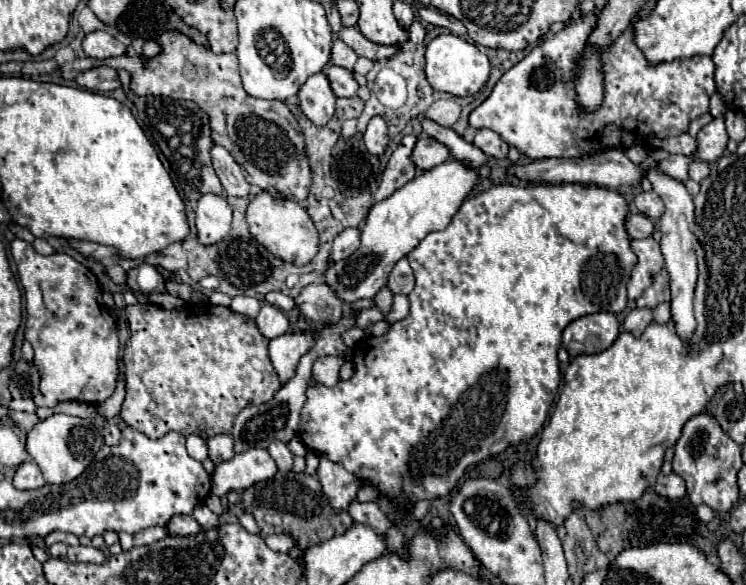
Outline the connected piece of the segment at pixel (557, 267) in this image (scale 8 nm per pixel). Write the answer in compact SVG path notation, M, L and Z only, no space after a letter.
M506 183L494 185L488 191L468 197L446 229L428 233L418 243L418 247L412 249L412 255L408 255L408 261L416 275L416 287L408 295L410 315L402 321L396 321L386 335L366 337L354 347L354 375L350 379L340 381L334 387L308 387L308 399L302 409L298 431L304 445L316 453L326 453L332 461L342 463L350 473L370 481L372 485L378 485L382 493L388 493L388 497L400 497L404 493L414 503L420 499L436 499L448 495L464 475L468 465L482 463L490 455L504 451L508 445L530 439L544 425L558 393L560 367L556 351L562 343L564 327L582 315L598 311L620 313L626 307L626 283L630 279L632 267L636 265L636 255L630 249L630 235L624 227L628 213L628 203L618 191L604 187L586 187L580 183L536 187L516 187Z

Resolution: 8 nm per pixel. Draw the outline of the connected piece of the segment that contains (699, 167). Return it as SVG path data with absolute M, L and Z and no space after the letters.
M692 161L692 165L690 165L690 179L692 181L702 181L702 179L706 179L710 175L710 167L708 167L708 163L704 163L704 161Z

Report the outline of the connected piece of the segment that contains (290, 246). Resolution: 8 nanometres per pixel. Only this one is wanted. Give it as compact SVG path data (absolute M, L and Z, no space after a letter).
M264 191L250 201L246 211L246 221L250 225L252 237L268 251L272 251L278 259L284 259L286 263L302 267L302 265L308 265L318 253L318 231L308 211L300 207L296 201L274 199L270 193Z

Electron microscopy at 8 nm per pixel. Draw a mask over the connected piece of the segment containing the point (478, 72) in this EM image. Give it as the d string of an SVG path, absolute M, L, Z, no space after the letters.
M444 33L432 39L426 47L426 79L436 91L444 91L456 97L474 95L488 81L488 75L490 75L490 61L486 53L482 53L476 45L468 43L462 37Z

